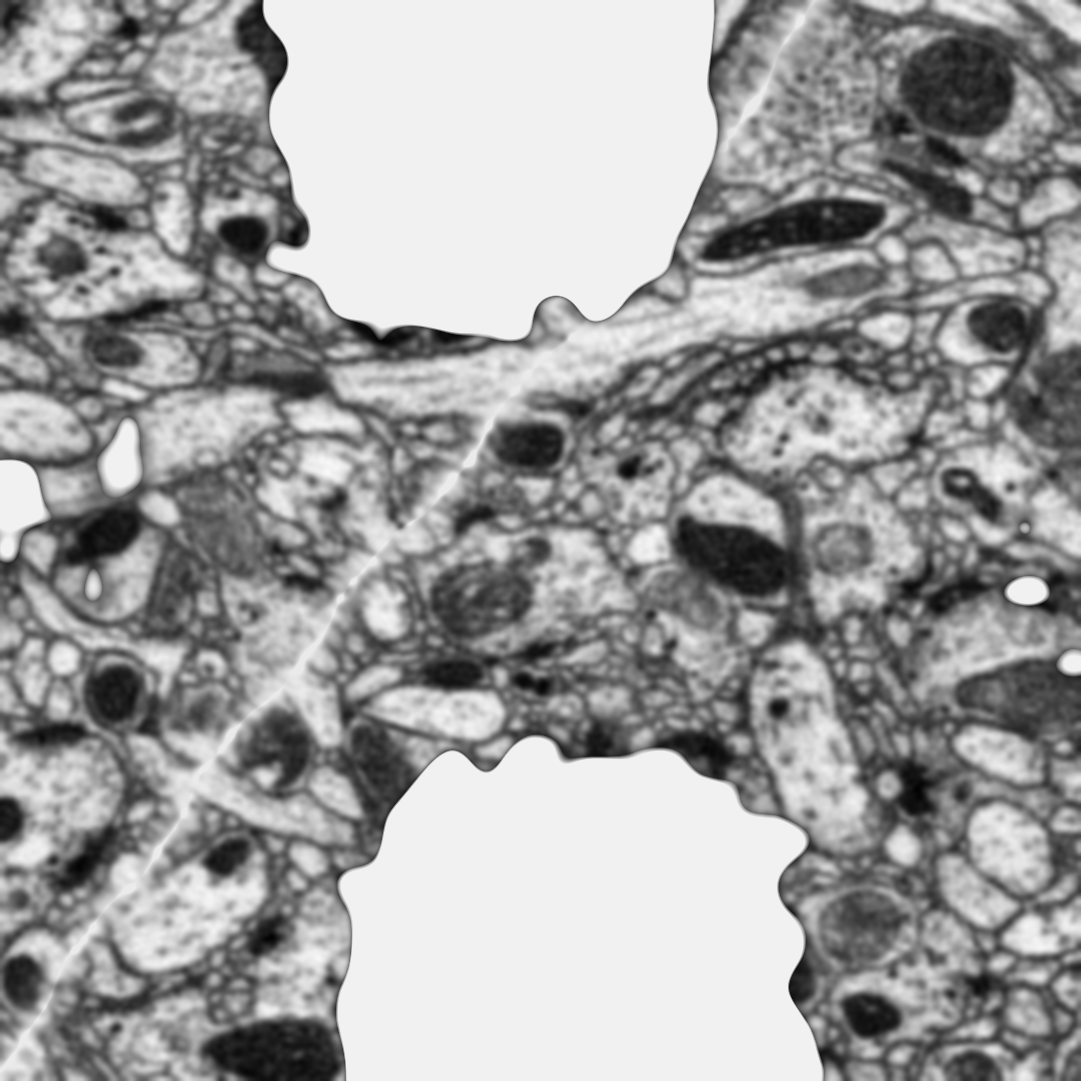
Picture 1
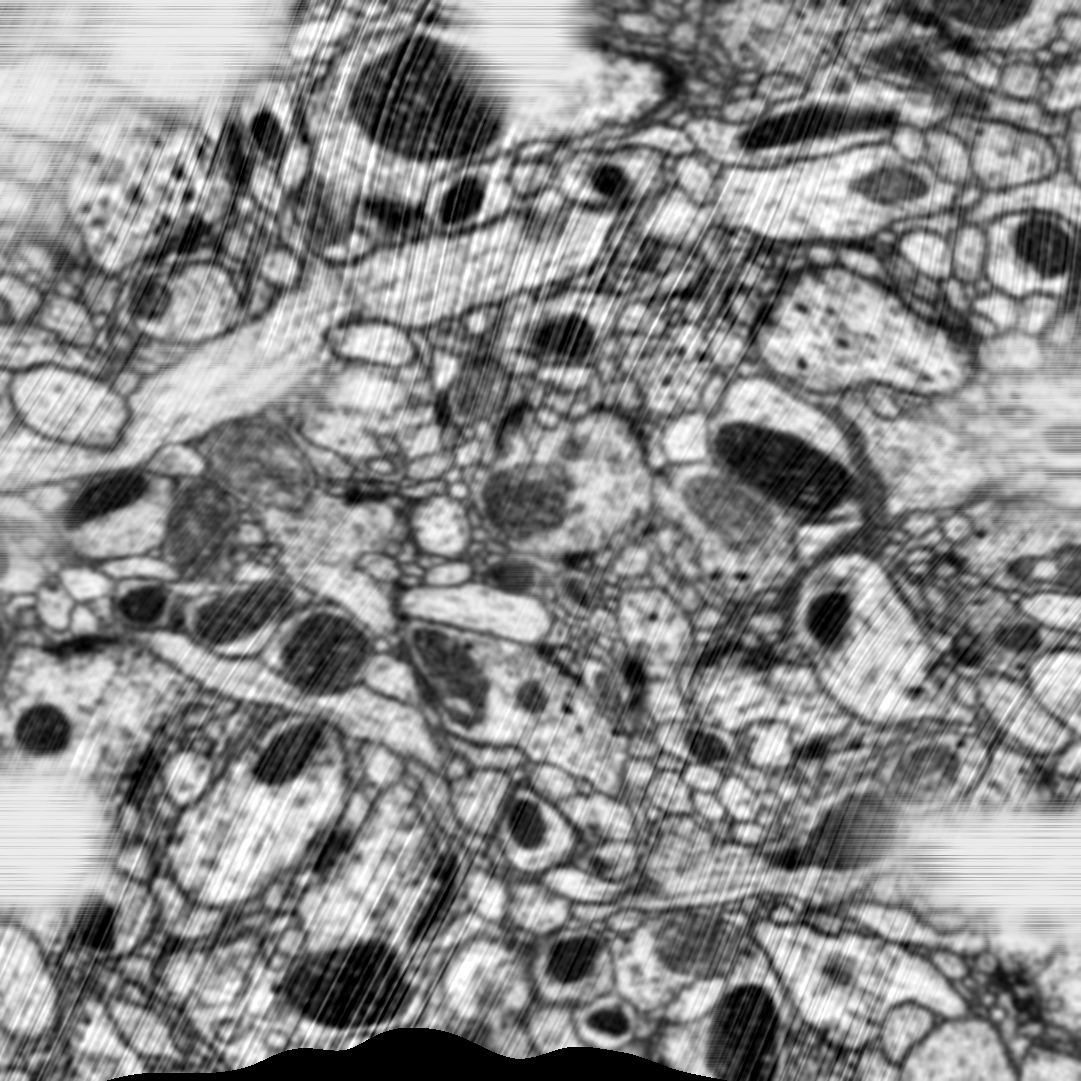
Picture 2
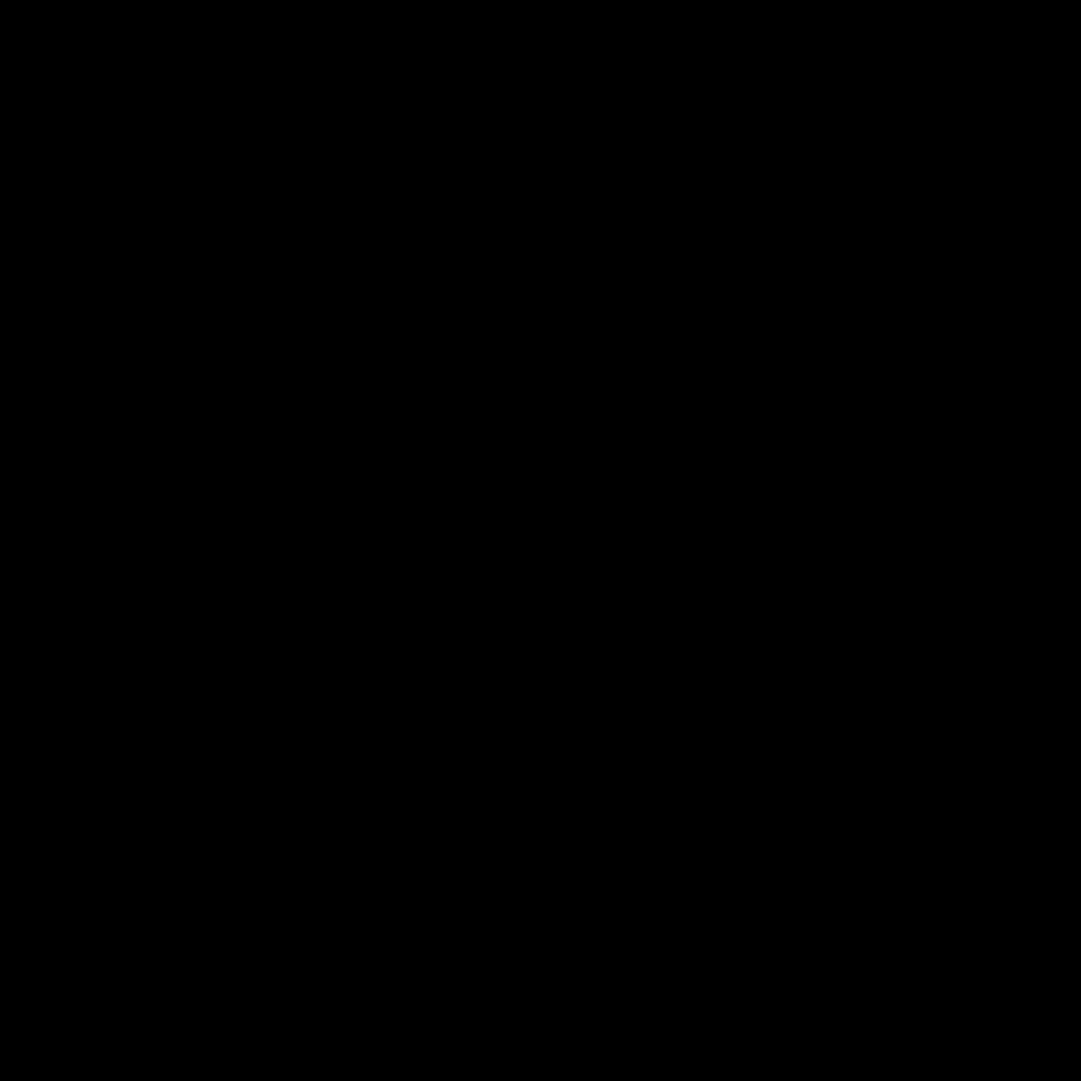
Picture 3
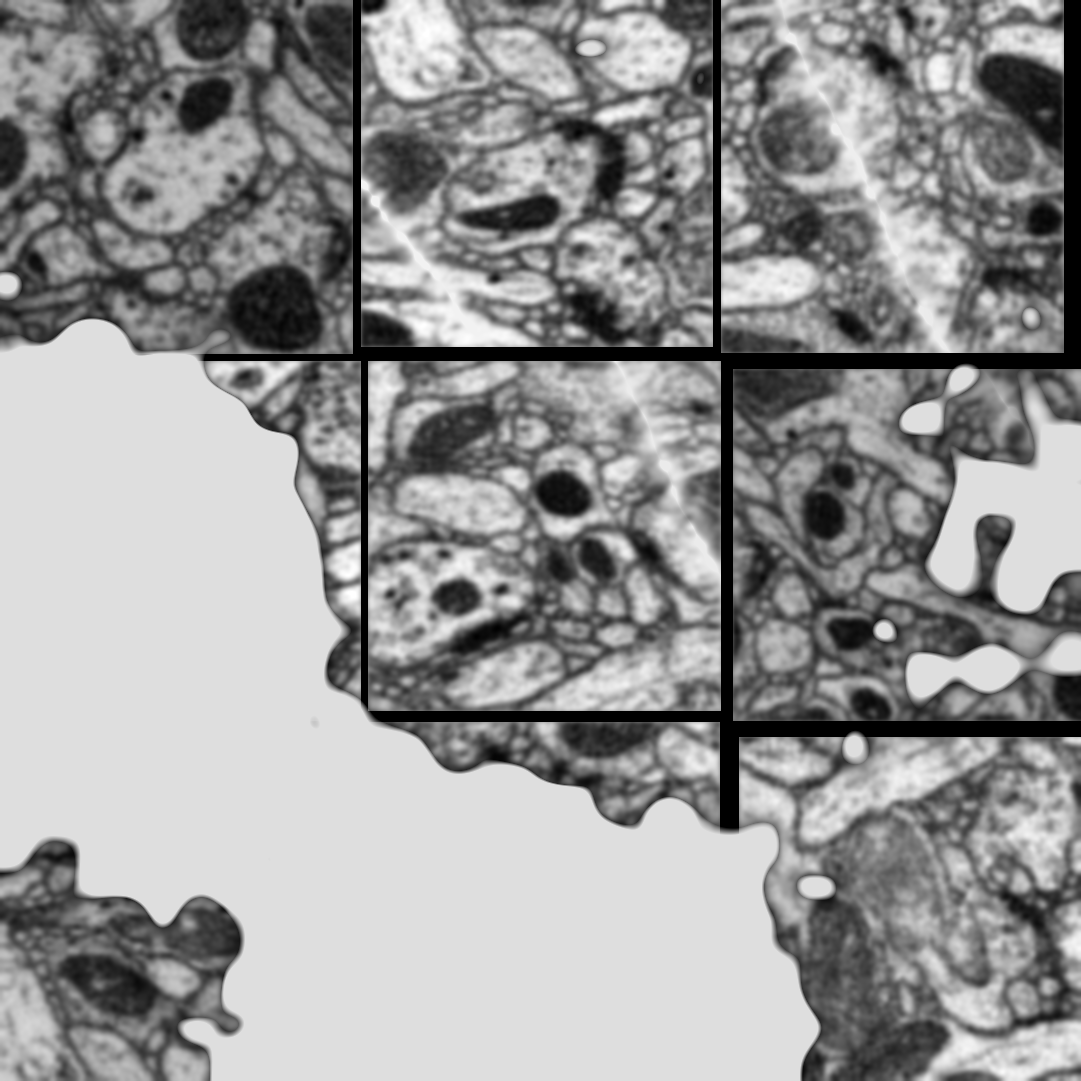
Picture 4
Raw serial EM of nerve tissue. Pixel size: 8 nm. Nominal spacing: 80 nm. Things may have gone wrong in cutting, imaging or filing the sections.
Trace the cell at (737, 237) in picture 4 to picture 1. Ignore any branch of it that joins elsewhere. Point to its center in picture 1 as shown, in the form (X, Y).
(379, 676)

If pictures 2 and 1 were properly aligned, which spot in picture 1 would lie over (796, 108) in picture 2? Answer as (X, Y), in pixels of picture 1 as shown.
(775, 215)

